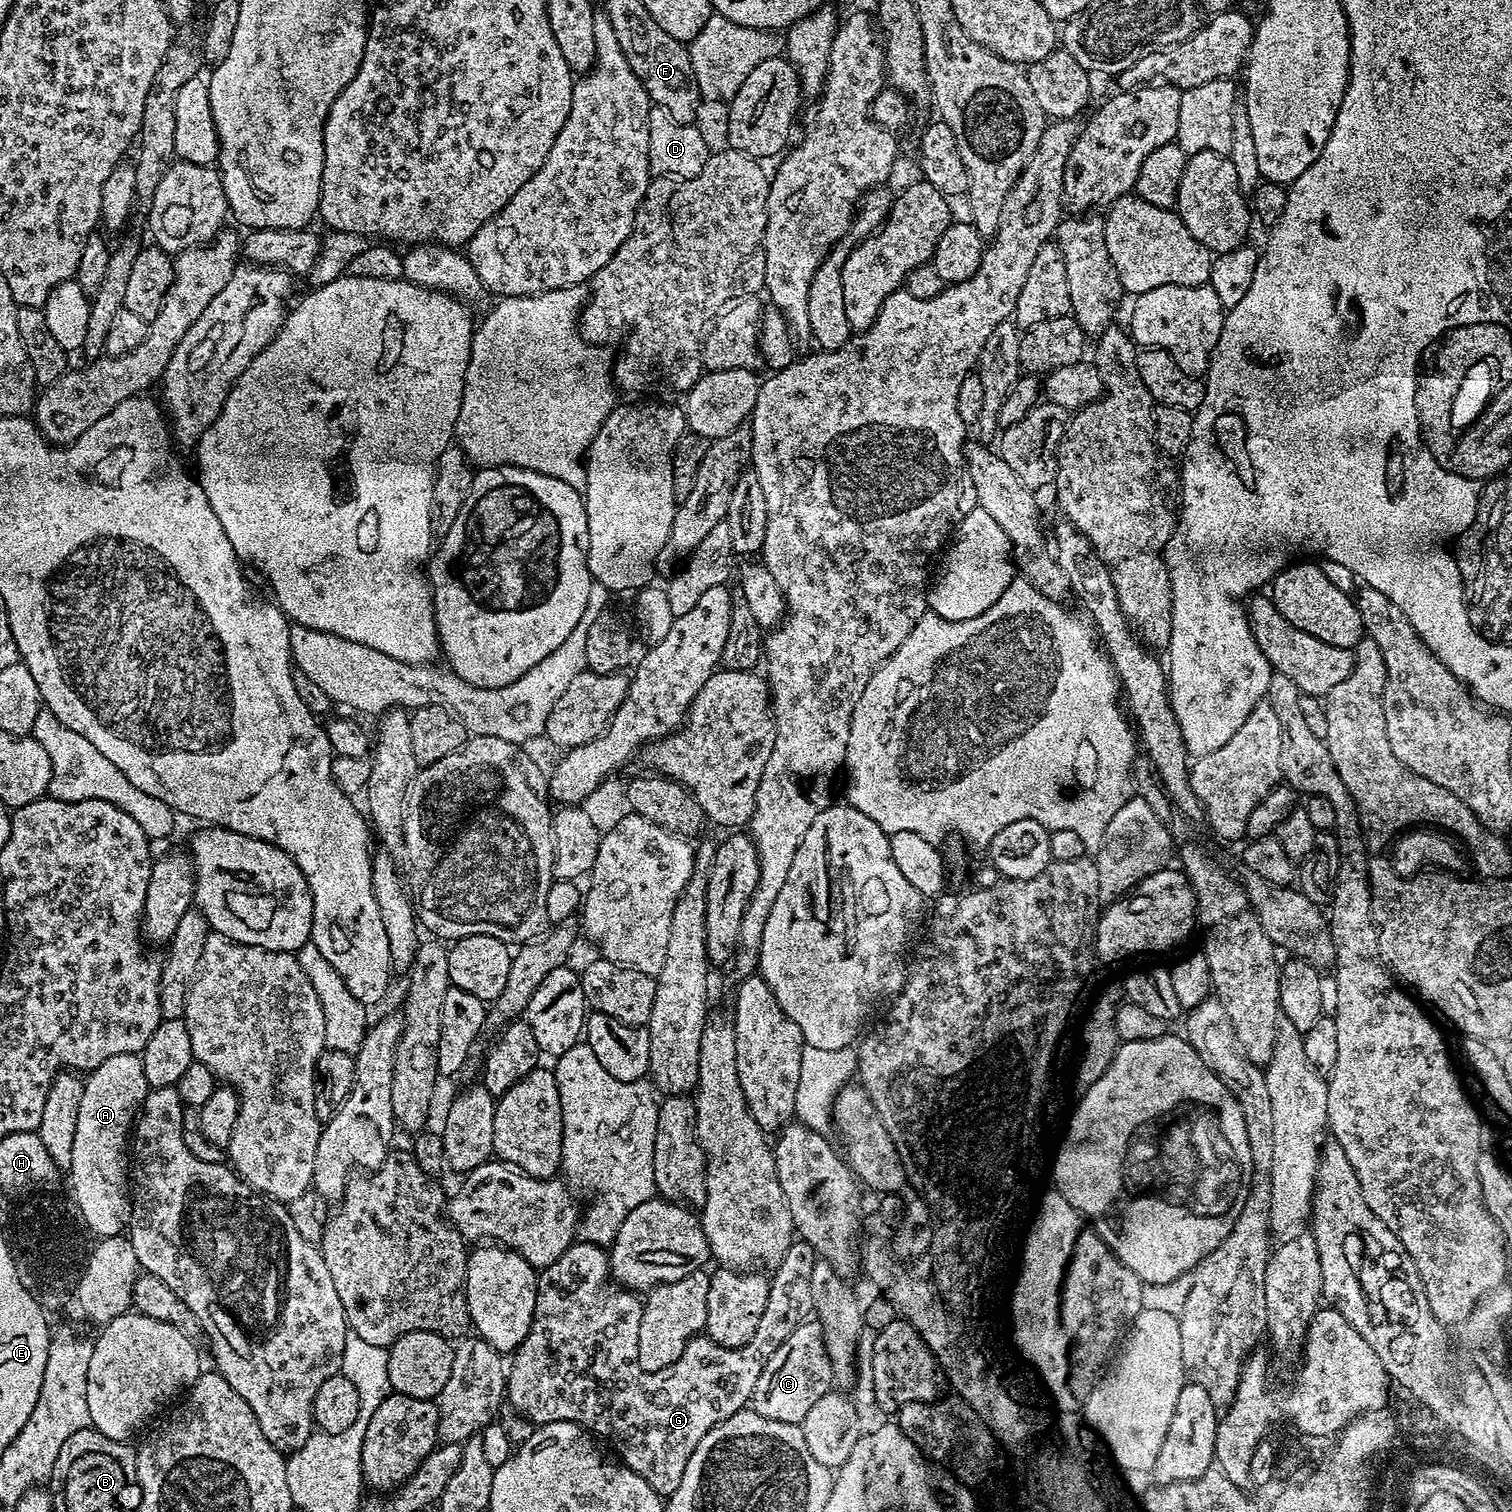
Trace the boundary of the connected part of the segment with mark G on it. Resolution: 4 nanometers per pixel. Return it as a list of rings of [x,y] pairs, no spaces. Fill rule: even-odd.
[[[793,1239],[786,1254],[775,1265],[768,1285],[766,1310],[758,1318],[758,1330],[749,1342],[740,1347],[720,1347],[707,1336],[689,1340],[682,1354],[669,1367],[656,1372],[644,1372],[636,1361],[638,1326],[642,1326],[641,1297],[635,1291],[617,1286],[610,1279],[608,1252],[599,1244],[574,1242],[550,1266],[539,1269],[536,1277],[536,1301],[530,1330],[516,1351],[511,1353],[506,1368],[506,1400],[516,1412],[521,1412],[533,1425],[550,1422],[574,1422],[591,1430],[601,1441],[609,1440],[616,1447],[621,1464],[634,1474],[646,1478],[661,1497],[678,1490],[678,1482],[690,1462],[690,1454],[713,1426],[743,1411],[751,1401],[754,1385],[774,1351],[799,1324],[813,1315],[810,1298],[810,1270],[814,1253],[804,1240]]]

